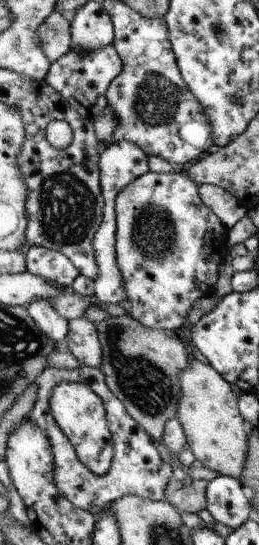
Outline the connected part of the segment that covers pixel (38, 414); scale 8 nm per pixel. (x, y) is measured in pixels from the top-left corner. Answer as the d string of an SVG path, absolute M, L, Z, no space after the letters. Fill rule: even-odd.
M83 366L76 370L67 368L49 367L38 380L39 398L37 407L30 415L35 424L43 426L49 432L49 438L53 440L53 448L56 453L56 482L64 496L83 510L89 510L95 515L110 507L113 500L123 496L139 496L145 500L159 501L164 499L169 478L172 476L172 467L161 459L161 448L157 448L157 440L153 440L145 430L129 415L123 402L119 401L108 388L107 378L102 368ZM65 383L84 383L91 385L93 390L103 398L105 402L106 420L113 444L113 461L107 474L97 475L77 453L75 444L71 438L59 426L55 412L53 411L53 392L57 386Z

